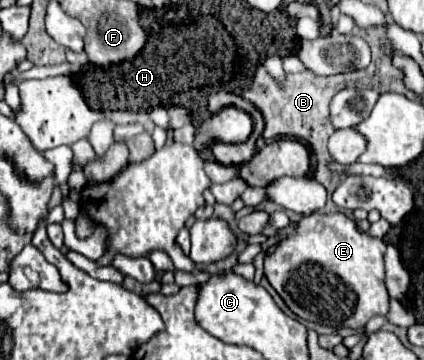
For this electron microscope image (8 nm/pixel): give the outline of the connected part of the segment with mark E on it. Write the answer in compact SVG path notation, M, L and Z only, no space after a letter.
M311 213L303 219L297 221L297 233L293 237L287 237L279 243L277 251L273 255L265 257L265 275L269 279L269 283L273 285L273 289L281 295L281 299L287 303L287 307L301 319L307 321L315 321L321 325L333 325L333 327L363 327L371 317L375 315L385 315L389 309L389 295L387 295L387 287L385 287L385 265L383 265L383 253L385 253L385 243L383 239L375 239L363 231L359 231L357 223L353 219L347 219L343 213L333 213L333 215L325 215L325 213Z

